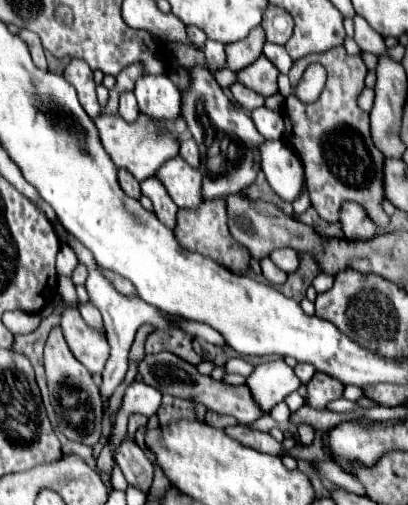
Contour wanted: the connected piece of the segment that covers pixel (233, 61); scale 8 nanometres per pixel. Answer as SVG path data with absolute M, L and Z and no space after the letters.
M259 25L251 30L243 40L226 44L225 52L228 56L226 68L242 70L242 68L250 66L262 54L265 43L265 32L262 26Z

